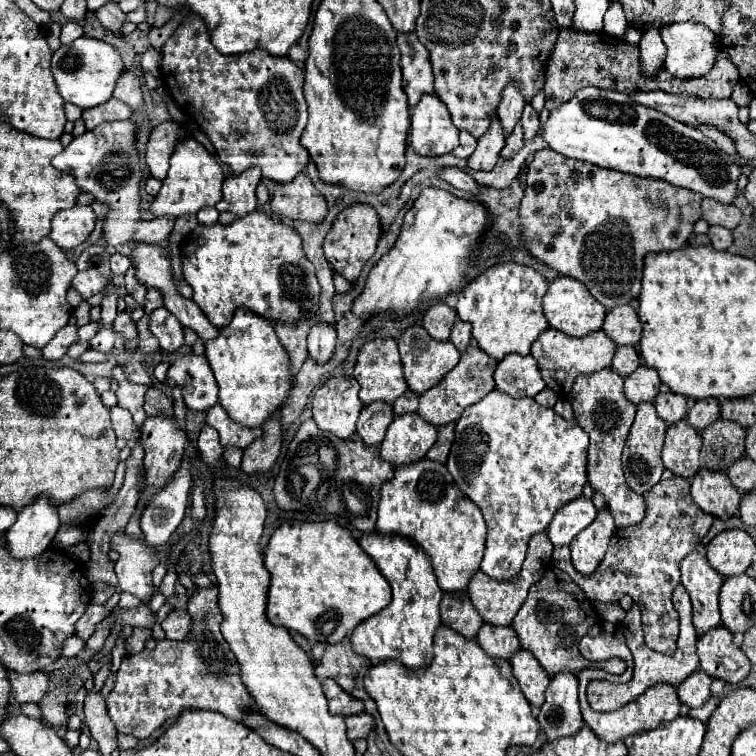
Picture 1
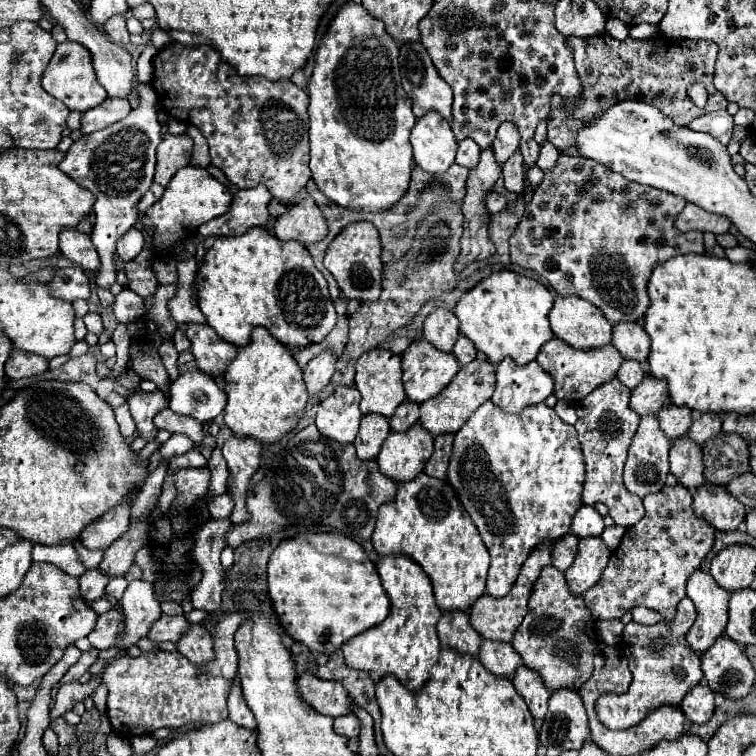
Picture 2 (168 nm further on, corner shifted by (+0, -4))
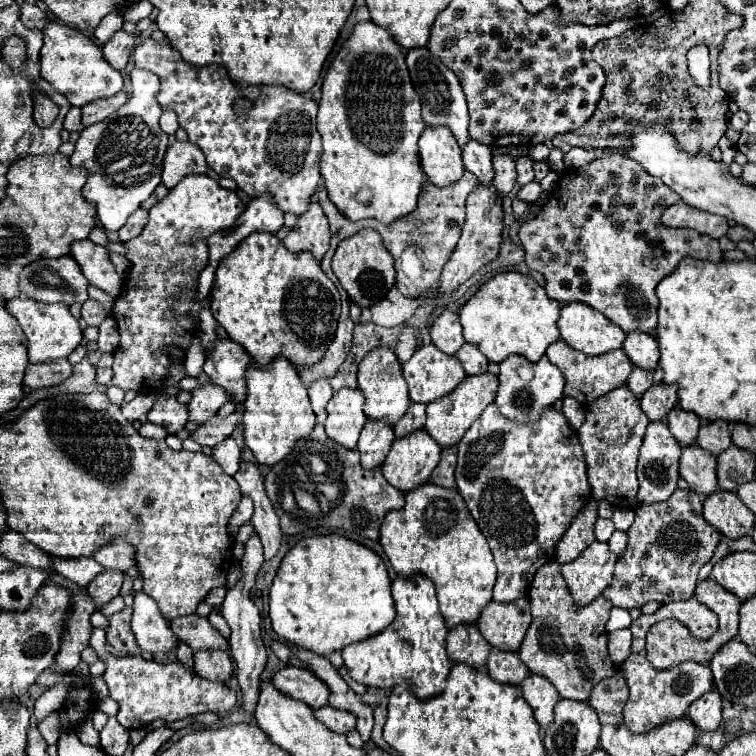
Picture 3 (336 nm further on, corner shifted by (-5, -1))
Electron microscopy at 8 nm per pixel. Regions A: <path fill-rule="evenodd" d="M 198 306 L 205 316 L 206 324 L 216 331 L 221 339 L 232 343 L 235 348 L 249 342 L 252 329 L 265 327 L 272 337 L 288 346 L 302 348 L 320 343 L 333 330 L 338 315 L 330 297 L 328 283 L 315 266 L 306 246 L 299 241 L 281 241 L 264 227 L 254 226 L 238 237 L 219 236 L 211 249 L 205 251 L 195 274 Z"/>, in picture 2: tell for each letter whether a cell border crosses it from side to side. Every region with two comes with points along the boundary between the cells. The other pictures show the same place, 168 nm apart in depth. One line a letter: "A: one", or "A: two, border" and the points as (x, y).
A: one

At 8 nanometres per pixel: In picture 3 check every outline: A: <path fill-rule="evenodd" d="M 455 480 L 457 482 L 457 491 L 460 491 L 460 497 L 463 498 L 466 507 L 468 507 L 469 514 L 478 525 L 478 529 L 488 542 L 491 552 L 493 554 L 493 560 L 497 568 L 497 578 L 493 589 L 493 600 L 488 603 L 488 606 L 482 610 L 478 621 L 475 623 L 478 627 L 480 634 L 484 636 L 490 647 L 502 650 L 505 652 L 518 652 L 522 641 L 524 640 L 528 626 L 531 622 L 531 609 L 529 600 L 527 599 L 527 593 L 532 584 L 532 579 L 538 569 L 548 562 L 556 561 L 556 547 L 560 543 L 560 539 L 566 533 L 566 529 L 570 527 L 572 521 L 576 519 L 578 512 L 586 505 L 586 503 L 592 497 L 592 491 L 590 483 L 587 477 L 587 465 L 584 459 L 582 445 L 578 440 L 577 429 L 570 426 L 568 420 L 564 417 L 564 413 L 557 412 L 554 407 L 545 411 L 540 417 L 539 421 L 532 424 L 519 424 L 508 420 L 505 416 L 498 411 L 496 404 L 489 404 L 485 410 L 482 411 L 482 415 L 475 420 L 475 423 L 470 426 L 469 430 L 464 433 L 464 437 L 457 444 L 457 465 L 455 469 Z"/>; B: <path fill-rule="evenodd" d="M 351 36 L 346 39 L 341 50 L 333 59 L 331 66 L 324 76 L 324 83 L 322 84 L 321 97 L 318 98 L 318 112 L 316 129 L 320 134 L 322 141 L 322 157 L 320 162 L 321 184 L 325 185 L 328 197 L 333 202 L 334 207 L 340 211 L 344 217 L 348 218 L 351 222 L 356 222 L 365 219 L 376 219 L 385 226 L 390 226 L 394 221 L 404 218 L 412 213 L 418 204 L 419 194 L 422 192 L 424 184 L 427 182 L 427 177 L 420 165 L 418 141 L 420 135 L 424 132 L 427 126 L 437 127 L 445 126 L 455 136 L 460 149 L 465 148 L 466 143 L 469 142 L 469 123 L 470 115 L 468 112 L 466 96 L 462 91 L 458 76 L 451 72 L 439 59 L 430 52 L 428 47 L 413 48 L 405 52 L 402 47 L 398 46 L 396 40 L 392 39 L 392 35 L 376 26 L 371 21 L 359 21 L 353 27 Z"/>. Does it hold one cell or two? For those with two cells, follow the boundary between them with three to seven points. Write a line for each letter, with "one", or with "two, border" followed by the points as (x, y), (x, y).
A: two, border (526, 597), (507, 602), (493, 600)
B: two, border (406, 52), (404, 60), (410, 81), (415, 93), (419, 97), (421, 118), (427, 125)

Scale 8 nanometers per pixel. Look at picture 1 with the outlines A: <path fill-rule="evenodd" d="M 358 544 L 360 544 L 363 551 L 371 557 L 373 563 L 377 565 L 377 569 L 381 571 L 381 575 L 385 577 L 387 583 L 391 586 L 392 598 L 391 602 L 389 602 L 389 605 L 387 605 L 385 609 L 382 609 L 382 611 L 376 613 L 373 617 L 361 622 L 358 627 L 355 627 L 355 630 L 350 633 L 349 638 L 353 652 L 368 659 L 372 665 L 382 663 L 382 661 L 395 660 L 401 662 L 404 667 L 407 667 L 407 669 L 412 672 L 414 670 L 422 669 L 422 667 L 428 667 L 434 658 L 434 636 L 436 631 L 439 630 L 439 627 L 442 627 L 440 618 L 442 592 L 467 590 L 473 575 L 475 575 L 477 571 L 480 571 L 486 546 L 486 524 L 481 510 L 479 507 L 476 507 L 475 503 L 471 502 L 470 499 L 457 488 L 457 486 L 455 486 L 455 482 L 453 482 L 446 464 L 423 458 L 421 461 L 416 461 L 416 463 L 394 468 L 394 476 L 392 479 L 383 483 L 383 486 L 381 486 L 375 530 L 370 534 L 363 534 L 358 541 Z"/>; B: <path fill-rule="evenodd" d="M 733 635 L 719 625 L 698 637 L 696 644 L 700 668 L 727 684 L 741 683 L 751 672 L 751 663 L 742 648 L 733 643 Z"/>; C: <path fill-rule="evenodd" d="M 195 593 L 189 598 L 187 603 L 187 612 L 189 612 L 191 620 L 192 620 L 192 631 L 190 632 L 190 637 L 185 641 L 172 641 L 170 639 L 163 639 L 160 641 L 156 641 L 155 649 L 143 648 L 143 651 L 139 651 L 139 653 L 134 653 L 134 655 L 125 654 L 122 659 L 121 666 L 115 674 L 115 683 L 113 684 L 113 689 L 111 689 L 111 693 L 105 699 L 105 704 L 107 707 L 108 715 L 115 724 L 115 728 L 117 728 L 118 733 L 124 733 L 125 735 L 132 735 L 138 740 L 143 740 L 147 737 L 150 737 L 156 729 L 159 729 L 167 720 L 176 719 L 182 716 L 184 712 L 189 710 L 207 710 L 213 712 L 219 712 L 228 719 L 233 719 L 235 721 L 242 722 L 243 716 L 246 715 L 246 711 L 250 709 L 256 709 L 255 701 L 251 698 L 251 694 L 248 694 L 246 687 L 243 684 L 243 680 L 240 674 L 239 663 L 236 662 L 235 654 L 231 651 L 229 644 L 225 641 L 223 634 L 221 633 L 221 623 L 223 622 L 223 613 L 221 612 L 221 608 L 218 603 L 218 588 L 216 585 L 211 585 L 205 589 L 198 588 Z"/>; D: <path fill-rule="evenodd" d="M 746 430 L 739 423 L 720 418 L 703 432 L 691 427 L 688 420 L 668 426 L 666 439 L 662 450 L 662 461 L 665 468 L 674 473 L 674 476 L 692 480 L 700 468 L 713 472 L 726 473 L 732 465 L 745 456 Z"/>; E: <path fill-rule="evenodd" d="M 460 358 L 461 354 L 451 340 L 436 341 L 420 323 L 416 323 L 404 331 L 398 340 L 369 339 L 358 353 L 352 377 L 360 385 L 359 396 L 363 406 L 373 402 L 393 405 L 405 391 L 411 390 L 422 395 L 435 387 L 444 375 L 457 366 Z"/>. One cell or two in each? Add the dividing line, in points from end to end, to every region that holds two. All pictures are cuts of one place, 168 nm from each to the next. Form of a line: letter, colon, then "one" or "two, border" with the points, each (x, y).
A: two, border (374, 532), (390, 535), (399, 534), (416, 542), (429, 559), (441, 592)
B: one
C: one
D: two, border (700, 432), (699, 460), (702, 467)
E: two, border (398, 340), (397, 349), (403, 378), (408, 389)

